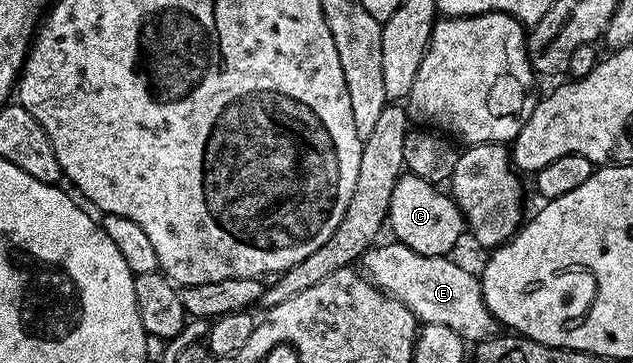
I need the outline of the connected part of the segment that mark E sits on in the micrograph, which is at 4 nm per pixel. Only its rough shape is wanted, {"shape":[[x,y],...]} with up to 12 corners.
{"shape":[[382,247],[382,283],[422,323],[481,344],[482,284],[445,255]]}

